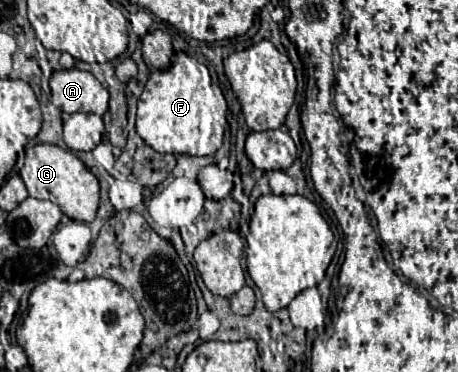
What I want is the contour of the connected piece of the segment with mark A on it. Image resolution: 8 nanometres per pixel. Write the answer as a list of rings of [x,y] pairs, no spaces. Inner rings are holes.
[[[59,70],[51,76],[51,102],[67,114],[93,112],[103,116],[109,106],[109,92],[85,70]]]

